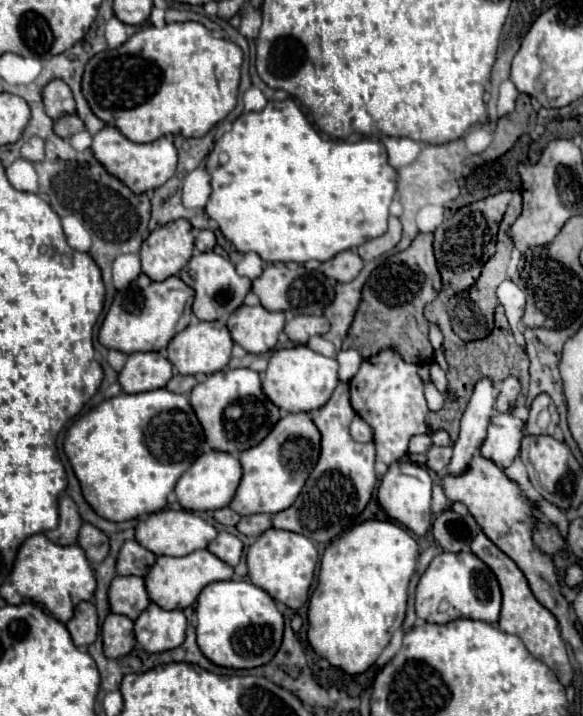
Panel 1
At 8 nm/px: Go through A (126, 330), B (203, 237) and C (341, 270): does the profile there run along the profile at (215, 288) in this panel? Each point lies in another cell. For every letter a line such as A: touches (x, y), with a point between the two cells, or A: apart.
A: touches (185, 282)
B: touches (204, 251)
C: apart

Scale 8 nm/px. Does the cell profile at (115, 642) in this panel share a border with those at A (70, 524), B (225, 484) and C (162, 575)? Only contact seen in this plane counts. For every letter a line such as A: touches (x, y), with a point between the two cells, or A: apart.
A: apart
B: apart
C: apart

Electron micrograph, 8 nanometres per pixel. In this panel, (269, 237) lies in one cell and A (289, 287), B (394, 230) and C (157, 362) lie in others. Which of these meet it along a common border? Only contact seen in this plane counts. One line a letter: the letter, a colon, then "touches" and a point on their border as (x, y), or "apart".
A: touches (285, 262)
B: touches (371, 239)
C: apart

